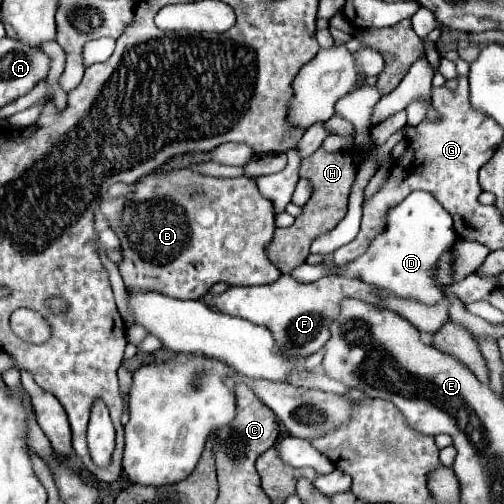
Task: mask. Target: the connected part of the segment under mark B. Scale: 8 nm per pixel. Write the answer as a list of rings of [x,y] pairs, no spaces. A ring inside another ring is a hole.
[[[191,168],[157,172],[137,180],[127,196],[101,200],[99,210],[107,218],[109,228],[121,240],[123,262],[119,264],[119,272],[129,290],[157,290],[171,298],[199,300],[217,282],[231,286],[255,286],[271,284],[281,276],[281,270],[267,258],[267,246],[275,232],[273,204],[259,192],[255,178],[211,178],[197,174]],[[191,186],[195,186],[199,194],[191,194]],[[211,204],[217,212],[217,222],[205,228],[195,220],[195,216],[203,206]]]

